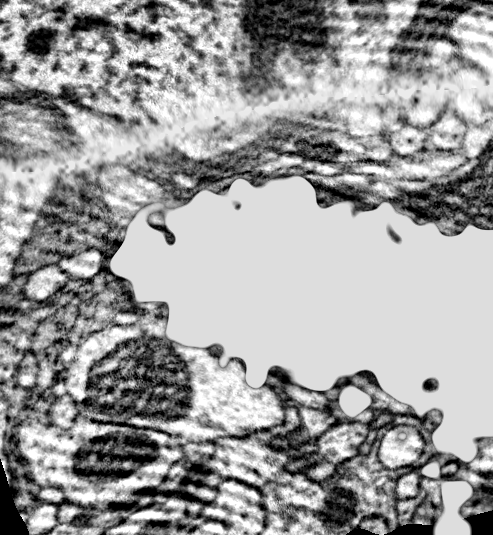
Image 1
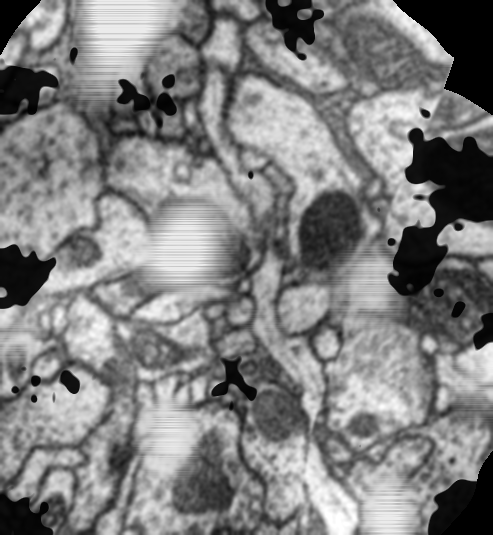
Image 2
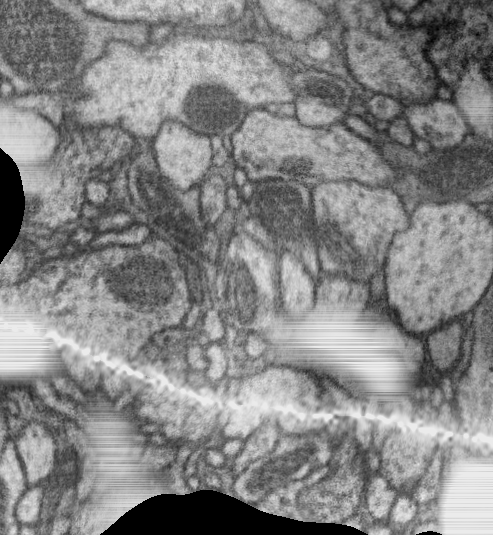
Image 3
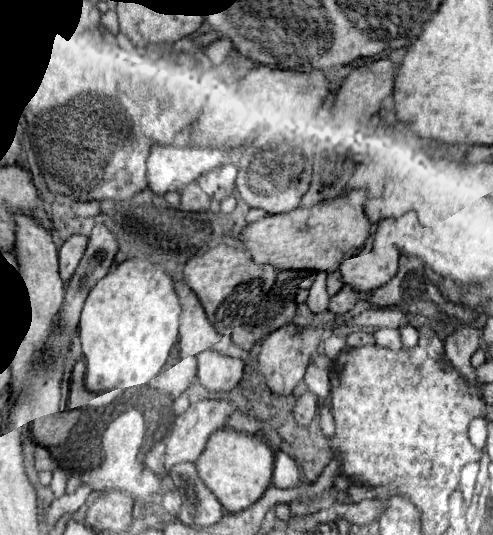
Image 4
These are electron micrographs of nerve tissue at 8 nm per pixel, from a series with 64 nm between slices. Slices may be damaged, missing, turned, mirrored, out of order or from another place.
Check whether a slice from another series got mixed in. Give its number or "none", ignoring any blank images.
1

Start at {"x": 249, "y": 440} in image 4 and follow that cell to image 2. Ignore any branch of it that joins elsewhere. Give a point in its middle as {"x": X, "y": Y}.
{"x": 61, "y": 412}

